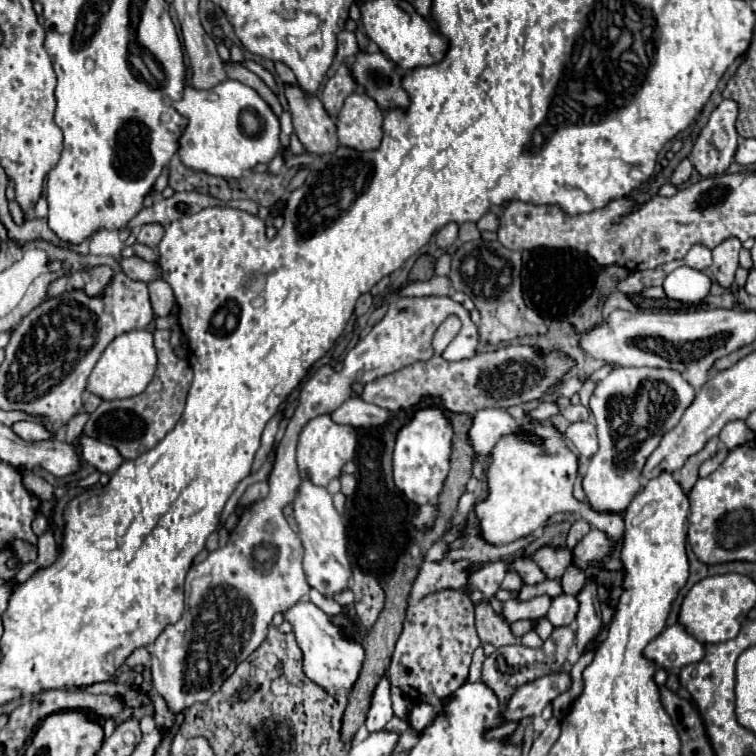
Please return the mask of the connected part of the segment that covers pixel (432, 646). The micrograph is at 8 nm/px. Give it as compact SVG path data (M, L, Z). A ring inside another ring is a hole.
M457 589L431 593L419 603L409 605L403 633L395 645L387 677L391 685L403 687L409 701L439 707L443 697L449 697L457 687L461 687L461 683L465 683L471 655L479 645L481 641L475 631L473 601Z

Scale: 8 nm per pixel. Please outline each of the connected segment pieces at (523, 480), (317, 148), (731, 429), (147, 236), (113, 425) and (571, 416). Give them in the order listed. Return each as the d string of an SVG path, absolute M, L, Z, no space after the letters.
M529 423L527 431L537 433L545 443L539 447L515 435L507 435L491 453L491 465L487 469L487 497L473 507L479 519L481 537L489 545L507 545L543 527L557 513L575 511L589 525L605 531L611 539L619 539L625 529L623 513L595 513L585 501L577 501L573 497L577 455L571 445L565 443L563 435L553 425L545 423Z
M285 85L285 97L293 117L293 129L309 153L329 153L339 147L337 129L323 103L315 95L305 95L299 85Z
M743 421L728 423L719 434L721 443L723 443L727 449L735 449L735 447L747 443L747 441L753 439L753 437L755 437L755 433L753 433Z
M151 223L151 225L143 225L137 233L137 241L151 247L153 251L157 251L157 245L163 237L163 227L159 223Z
M155 331L153 339L157 349L157 371L147 389L141 395L129 399L103 401L93 411L93 415L89 415L83 427L83 435L113 445L125 459L137 459L137 455L153 449L175 427L185 409L187 391L193 381L193 371L189 363L173 353L173 347L169 343L169 331Z
M559 397L559 399L555 399L555 403L559 407L559 413L571 423L581 421L581 419L585 419L585 421L589 419L589 413L585 413L585 407L583 405L571 405L567 397Z

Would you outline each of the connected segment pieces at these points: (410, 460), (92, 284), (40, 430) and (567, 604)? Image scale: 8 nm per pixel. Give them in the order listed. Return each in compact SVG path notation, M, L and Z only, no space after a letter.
M419 409L413 419L397 433L397 443L393 451L393 477L395 485L403 495L417 503L425 505L437 499L445 475L449 473L449 451L451 451L453 429L449 427L449 419L441 409Z
M93 267L87 271L87 283L85 283L85 291L87 295L99 295L107 285L109 279L113 277L113 269L111 267Z
M17 421L11 425L11 429L15 435L19 435L25 441L43 441L43 439L53 437L49 431L45 431L43 425L35 423L35 421Z
M559 595L551 603L551 609L547 613L547 619L555 627L565 627L565 625L571 625L573 623L577 611L579 611L579 601L577 601L575 595Z

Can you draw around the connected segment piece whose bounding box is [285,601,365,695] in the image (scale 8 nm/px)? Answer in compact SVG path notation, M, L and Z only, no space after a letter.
M299 601L289 611L285 611L285 619L293 625L293 633L297 635L297 643L303 651L303 673L319 685L329 695L349 693L359 679L361 663L363 663L363 645L357 637L349 637L337 627L317 605L311 601Z

